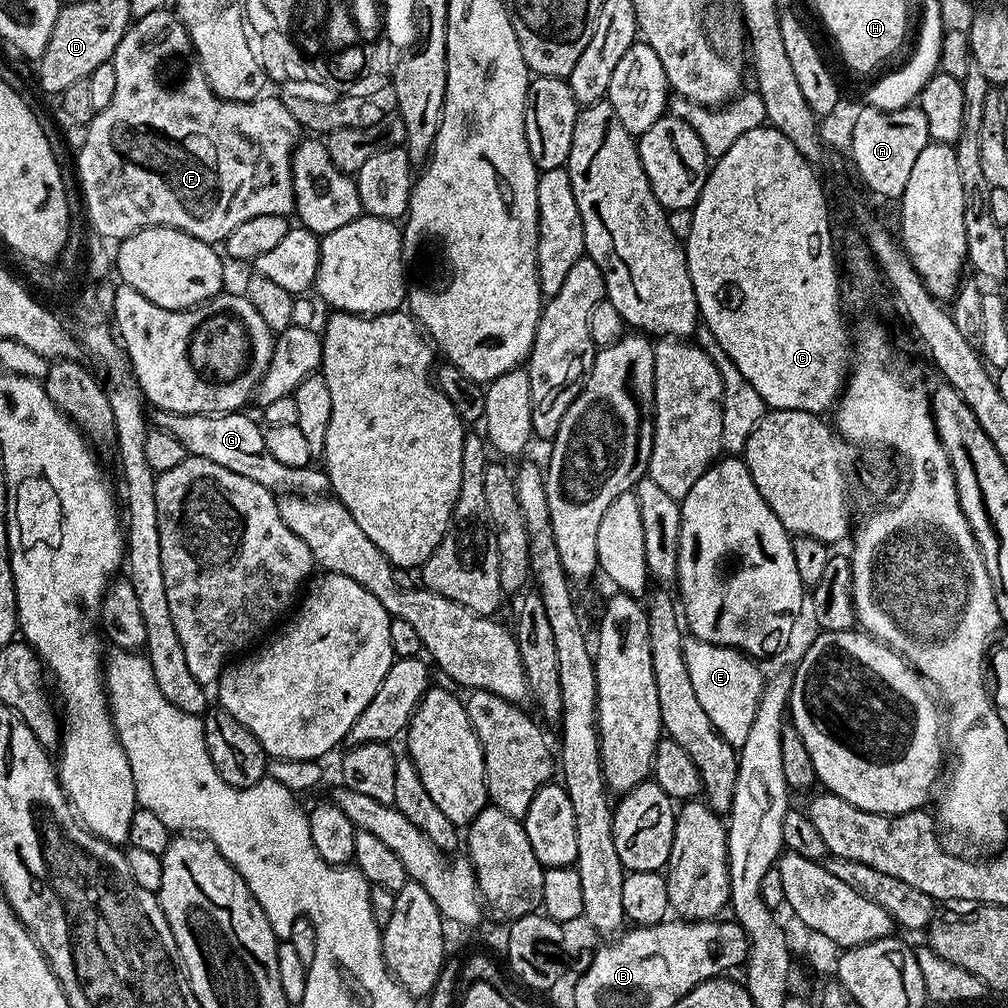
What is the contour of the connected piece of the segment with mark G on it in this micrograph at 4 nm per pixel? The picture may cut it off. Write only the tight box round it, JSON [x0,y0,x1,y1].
[155,411,329,498]

